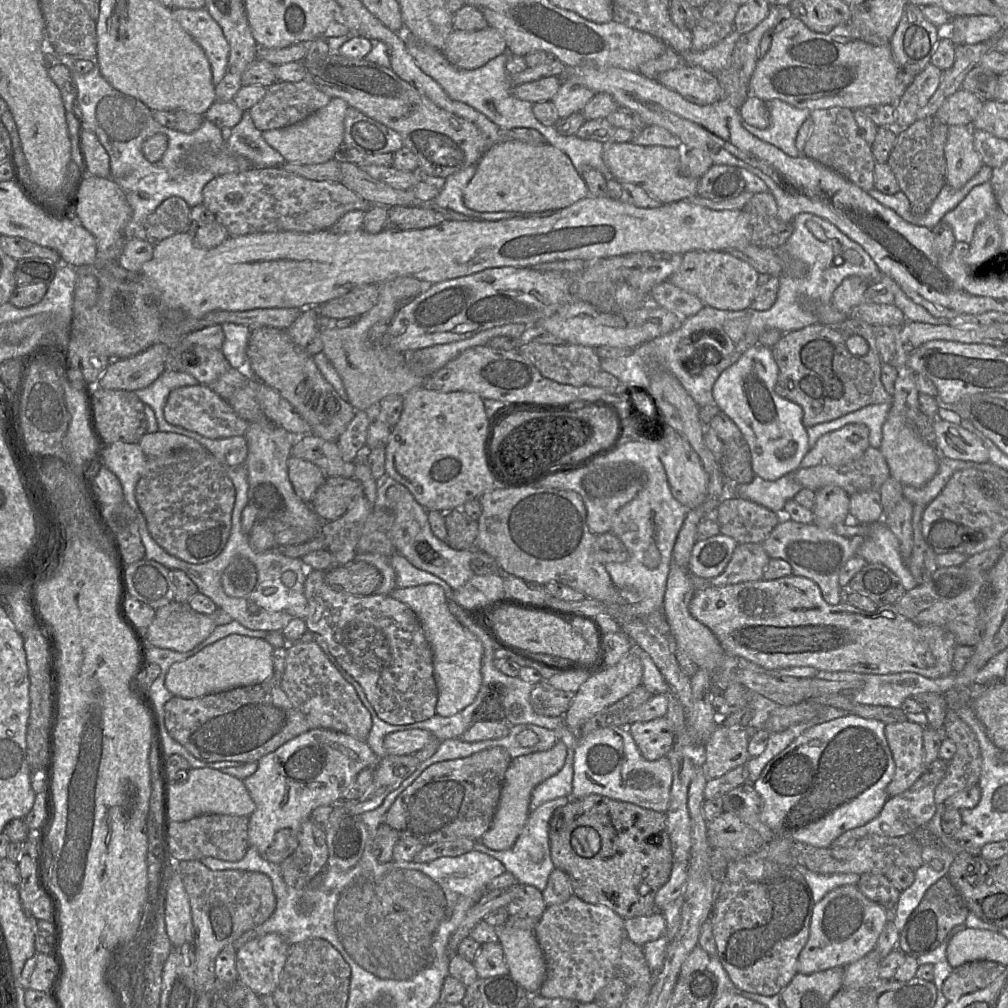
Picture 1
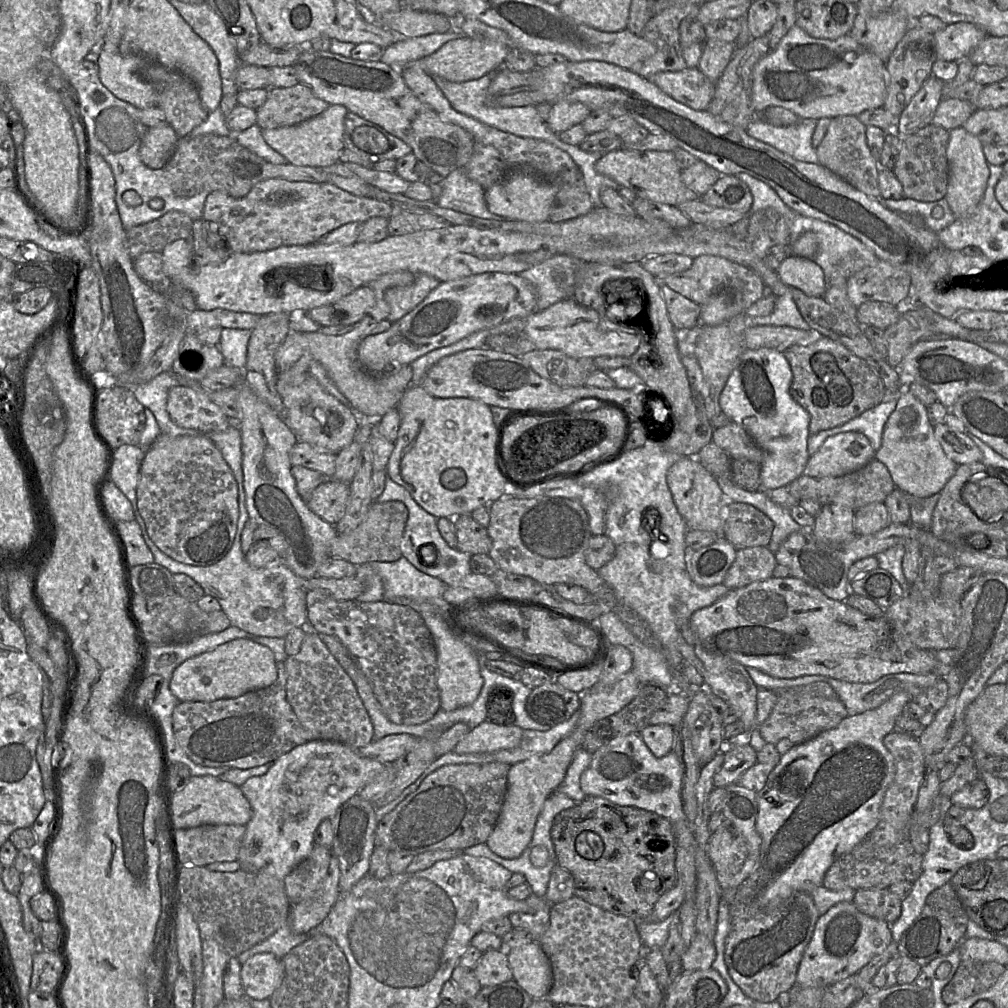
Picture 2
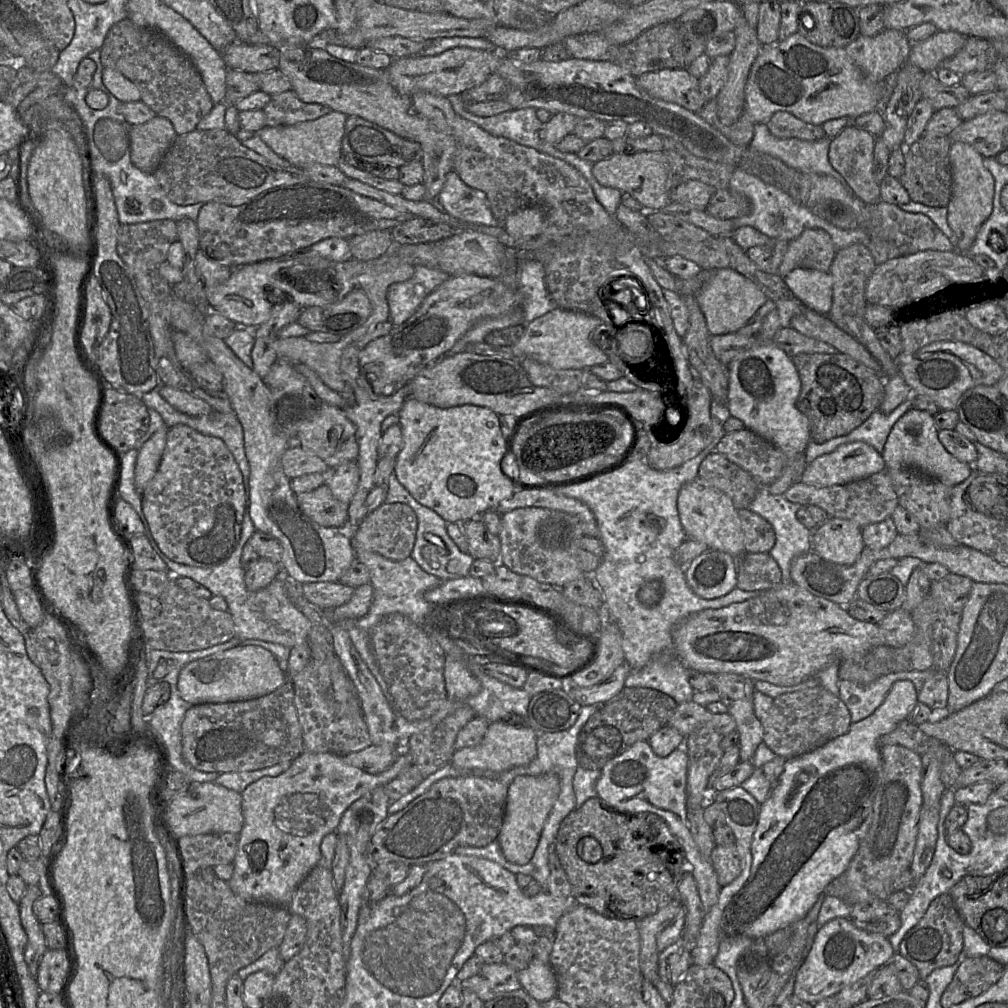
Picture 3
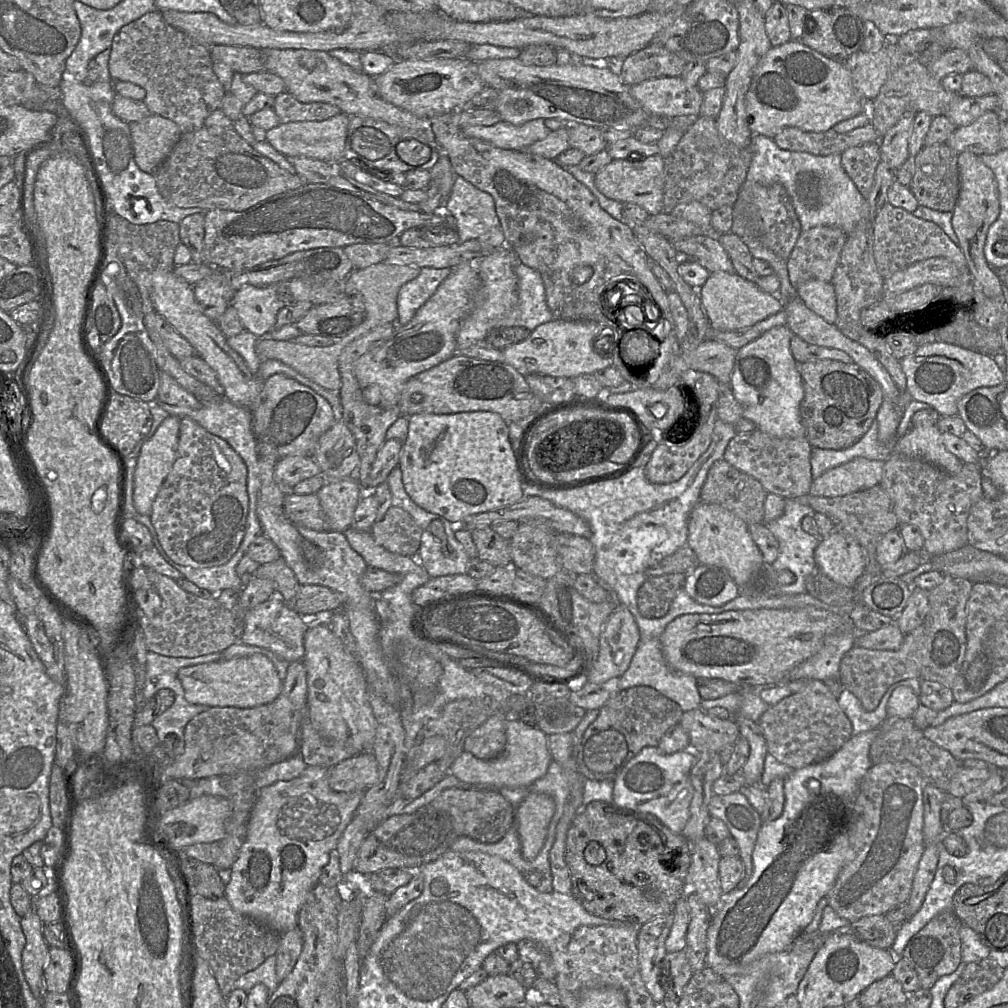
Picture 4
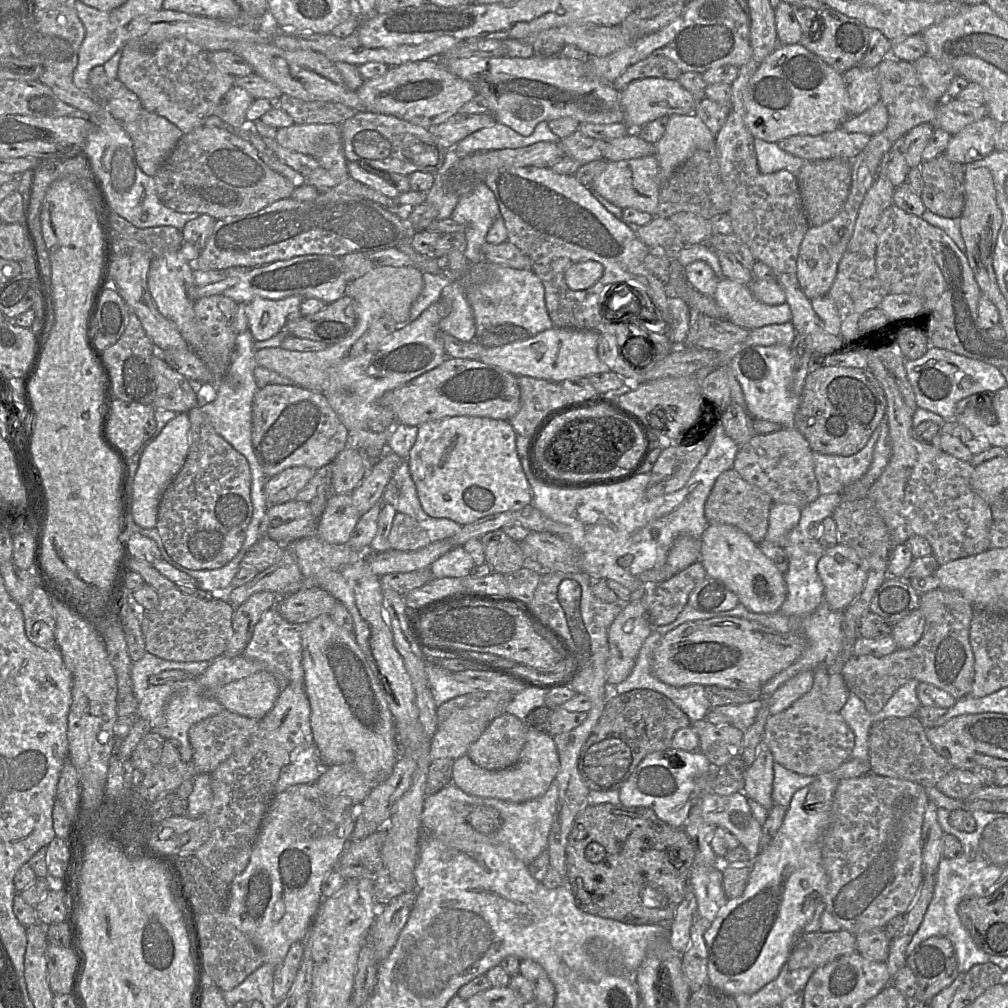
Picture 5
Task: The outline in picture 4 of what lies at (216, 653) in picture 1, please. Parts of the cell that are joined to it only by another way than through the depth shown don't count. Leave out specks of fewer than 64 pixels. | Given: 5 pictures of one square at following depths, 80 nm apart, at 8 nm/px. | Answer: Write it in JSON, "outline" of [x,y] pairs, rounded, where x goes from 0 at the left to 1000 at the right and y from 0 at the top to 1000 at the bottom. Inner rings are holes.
{"outline":[[[261,649],[183,662],[176,667],[176,672],[186,696],[205,701],[250,702],[271,696],[281,684],[272,659]]]}

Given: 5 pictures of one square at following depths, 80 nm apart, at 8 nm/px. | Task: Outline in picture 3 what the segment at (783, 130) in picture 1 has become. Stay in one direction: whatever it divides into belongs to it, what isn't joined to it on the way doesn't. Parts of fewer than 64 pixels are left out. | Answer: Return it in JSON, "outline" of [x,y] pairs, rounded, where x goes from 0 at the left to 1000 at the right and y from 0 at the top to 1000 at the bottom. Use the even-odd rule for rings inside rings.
{"outline":[[[751,122],[748,123],[747,137],[743,146],[771,156],[788,168],[822,174],[839,184],[836,176],[822,161],[821,150],[823,139],[823,137],[819,136],[809,140],[800,140],[792,137],[772,137],[763,130],[761,123]]]}

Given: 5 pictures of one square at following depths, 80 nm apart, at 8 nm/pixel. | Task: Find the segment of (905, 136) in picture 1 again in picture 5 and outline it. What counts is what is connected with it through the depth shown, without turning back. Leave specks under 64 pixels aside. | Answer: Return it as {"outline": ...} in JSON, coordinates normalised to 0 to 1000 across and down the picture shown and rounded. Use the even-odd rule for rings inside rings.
{"outline":[[[938,152],[912,164],[916,178],[913,196],[919,207],[937,216],[952,217],[957,202],[956,164],[941,159]]]}

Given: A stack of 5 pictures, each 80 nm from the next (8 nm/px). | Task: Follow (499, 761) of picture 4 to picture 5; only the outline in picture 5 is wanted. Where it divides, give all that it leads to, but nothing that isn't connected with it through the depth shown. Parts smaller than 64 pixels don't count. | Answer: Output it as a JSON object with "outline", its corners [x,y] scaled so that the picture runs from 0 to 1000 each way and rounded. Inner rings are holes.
{"outline":[[[524,723],[515,754],[498,764],[482,764],[470,758],[464,748],[450,754],[448,774],[462,788],[517,797],[539,790],[555,765],[555,750],[549,730]]]}

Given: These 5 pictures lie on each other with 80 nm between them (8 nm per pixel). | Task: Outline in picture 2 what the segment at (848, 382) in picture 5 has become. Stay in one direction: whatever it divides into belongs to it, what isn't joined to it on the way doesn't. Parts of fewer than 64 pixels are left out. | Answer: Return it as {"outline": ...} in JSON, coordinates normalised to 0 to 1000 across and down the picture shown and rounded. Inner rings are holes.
{"outline":[[[815,333],[801,342],[777,348],[786,368],[784,391],[803,412],[804,431],[828,425],[878,398],[880,387],[869,365],[834,340]]]}

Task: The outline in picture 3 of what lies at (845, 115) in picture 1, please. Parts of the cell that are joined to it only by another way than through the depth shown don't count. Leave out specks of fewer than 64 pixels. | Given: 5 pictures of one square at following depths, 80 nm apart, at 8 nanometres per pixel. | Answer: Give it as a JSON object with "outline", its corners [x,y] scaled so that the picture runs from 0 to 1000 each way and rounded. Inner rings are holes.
{"outline":[[[844,122],[823,139],[821,150],[826,167],[836,176],[845,191],[861,203],[867,203],[874,197],[873,183],[867,176],[867,144],[868,135]]]}

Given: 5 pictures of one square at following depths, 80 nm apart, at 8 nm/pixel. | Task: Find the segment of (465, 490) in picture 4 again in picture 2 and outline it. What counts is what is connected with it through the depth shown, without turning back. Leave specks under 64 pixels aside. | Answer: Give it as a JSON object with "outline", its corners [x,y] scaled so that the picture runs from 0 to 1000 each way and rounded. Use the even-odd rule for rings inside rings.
{"outline":[[[409,381],[399,392],[395,407],[397,424],[383,469],[403,484],[425,509],[433,514],[466,511],[471,505],[486,501],[502,490],[503,480],[508,483],[506,472],[497,466],[494,458],[498,449],[497,426],[491,422],[485,402],[462,394],[432,394],[417,381]]]}

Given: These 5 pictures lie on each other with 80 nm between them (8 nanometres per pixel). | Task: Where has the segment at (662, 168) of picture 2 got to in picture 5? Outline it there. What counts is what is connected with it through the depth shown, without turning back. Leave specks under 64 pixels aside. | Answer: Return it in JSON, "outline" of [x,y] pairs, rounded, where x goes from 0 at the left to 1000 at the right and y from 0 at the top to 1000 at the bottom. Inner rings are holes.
{"outline":[[[650,154],[602,161],[587,183],[588,188],[605,201],[619,208],[628,206],[651,213],[656,188],[654,161]]]}

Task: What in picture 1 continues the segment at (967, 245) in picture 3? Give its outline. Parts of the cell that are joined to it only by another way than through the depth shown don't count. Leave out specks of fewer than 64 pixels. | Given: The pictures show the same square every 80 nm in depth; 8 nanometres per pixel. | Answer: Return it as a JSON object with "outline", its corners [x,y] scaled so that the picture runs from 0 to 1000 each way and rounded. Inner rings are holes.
{"outline":[[[960,124],[940,125],[937,145],[938,183],[946,188],[954,187],[975,165],[966,146],[964,131],[964,126]]]}

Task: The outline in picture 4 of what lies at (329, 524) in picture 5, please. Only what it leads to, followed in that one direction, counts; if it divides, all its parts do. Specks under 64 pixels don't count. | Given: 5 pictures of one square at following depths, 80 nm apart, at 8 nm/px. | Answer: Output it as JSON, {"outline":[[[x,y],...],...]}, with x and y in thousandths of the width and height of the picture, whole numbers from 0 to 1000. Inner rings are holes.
{"outline":[[[354,471],[322,479],[314,491],[328,527],[341,529],[349,522],[352,505],[359,493]]]}

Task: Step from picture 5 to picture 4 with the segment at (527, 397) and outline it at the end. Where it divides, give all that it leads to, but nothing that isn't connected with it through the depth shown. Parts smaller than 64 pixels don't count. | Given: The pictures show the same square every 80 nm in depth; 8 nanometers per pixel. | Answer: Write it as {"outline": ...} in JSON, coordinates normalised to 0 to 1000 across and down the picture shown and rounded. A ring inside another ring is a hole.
{"outline":[[[525,371],[521,376],[539,404],[518,424],[523,428],[528,420],[544,405],[563,398],[571,393],[567,375]]]}

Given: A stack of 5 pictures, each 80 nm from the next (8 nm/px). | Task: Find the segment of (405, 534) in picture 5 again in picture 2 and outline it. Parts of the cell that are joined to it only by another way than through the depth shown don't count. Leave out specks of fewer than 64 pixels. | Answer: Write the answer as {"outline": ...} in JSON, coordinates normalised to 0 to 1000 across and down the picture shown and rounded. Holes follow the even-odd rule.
{"outline":[[[397,497],[370,498],[358,519],[345,529],[335,530],[328,540],[328,551],[351,561],[369,557],[389,558],[399,553],[397,538],[405,514],[405,505]]]}

